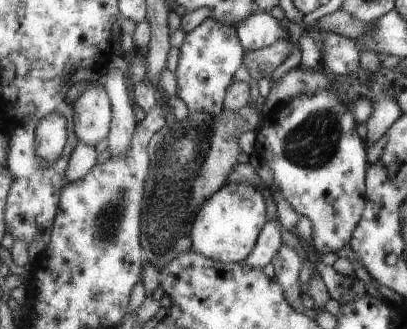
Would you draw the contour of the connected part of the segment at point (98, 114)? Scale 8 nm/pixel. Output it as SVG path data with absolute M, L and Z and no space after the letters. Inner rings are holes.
M97 81L87 87L73 105L74 134L85 144L94 147L107 137L109 121L112 121L112 107L109 107L109 97Z

